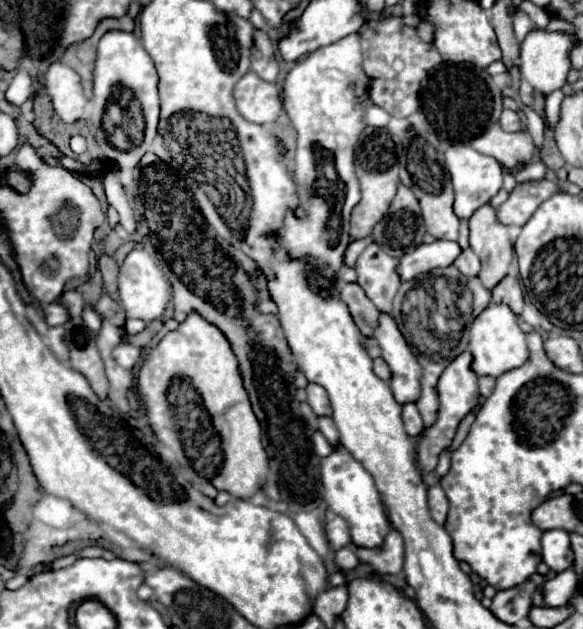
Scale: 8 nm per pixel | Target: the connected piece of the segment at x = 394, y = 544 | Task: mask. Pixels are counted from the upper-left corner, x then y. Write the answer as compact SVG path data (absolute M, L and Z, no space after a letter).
M391 530L385 538L385 544L381 548L357 548L355 544L349 544L349 548L357 554L359 560L369 564L369 570L375 574L399 574L403 568L403 538L397 534L397 530Z

